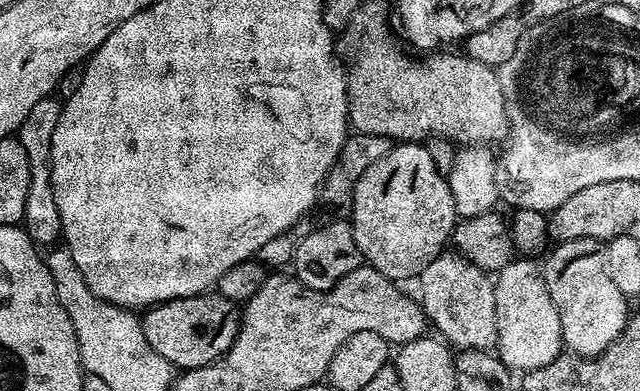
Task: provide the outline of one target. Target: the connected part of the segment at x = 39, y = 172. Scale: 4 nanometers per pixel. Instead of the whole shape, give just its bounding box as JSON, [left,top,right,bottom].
[16,97,63,248]

